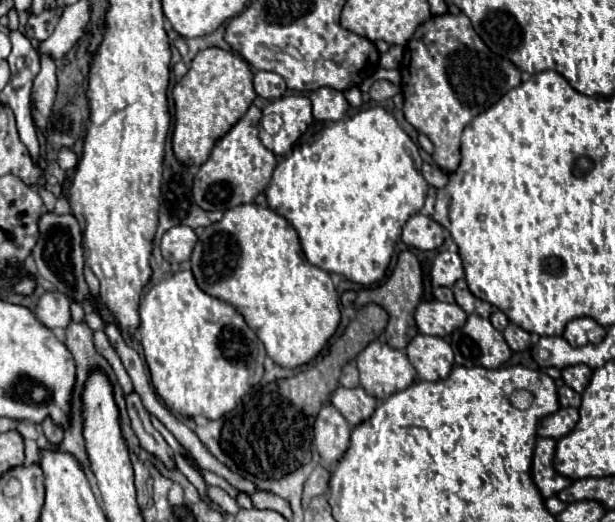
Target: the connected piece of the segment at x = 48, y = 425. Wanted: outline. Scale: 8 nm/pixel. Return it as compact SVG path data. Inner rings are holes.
M51 417L43 419L41 425L43 425L43 431L45 431L45 437L47 437L53 445L57 445L57 443L63 439L63 429L61 429L57 423L53 423Z

